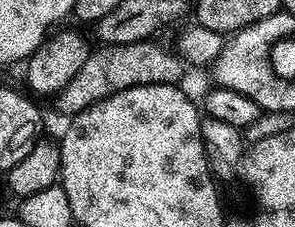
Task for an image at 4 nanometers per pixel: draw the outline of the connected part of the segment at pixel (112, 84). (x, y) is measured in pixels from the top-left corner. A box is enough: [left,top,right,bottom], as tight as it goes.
[57,38,185,117]

